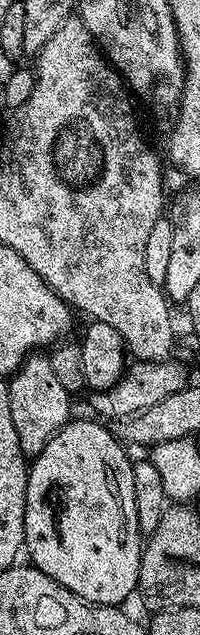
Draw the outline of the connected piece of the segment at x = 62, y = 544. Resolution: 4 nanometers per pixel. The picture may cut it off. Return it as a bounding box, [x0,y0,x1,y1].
[23,419,143,607]

